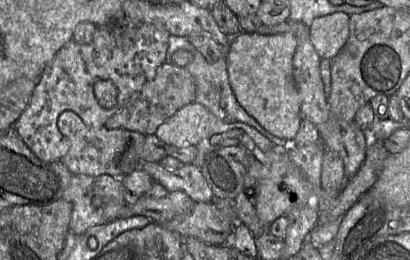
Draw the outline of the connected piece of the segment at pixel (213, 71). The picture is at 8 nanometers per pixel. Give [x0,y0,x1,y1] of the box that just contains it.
[168,36,292,168]

